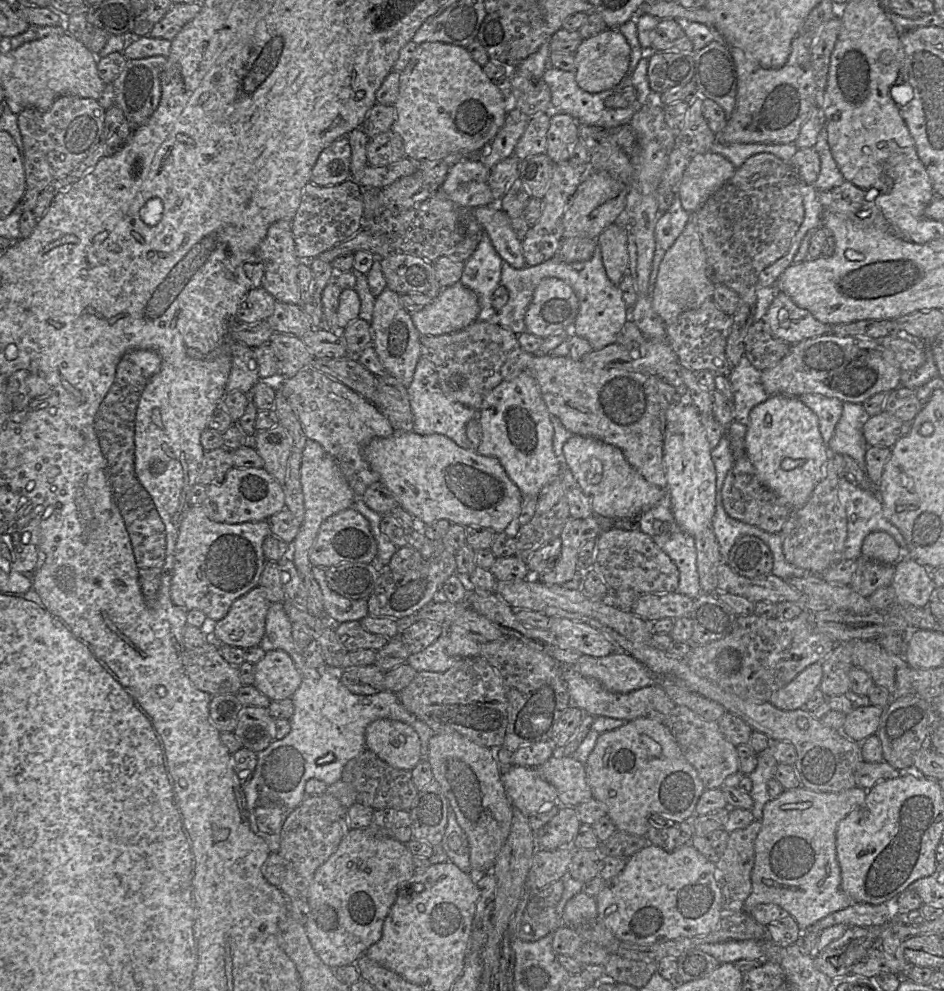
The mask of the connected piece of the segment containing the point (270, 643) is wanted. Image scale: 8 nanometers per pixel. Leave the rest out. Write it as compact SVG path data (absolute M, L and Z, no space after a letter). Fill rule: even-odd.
M271 603L266 615L265 633L259 644L265 652L270 650L287 652L302 675L299 687L291 696L294 705L293 715L289 719L291 730L284 738L273 740L268 747L257 753L255 769L247 780L242 781L250 827L257 836L265 840L271 852L279 851L283 823L307 796L305 783L311 778L321 780L328 786L339 781L346 763L366 749L365 731L370 723L378 719L390 719L409 724L418 733L424 751L435 734L427 724L405 709L396 693L384 690L374 695L353 694L339 678L339 671L345 669L331 669L329 666L318 669L309 667L293 641L291 623L283 603ZM328 753L333 753L335 758L332 762L326 763L325 755Z

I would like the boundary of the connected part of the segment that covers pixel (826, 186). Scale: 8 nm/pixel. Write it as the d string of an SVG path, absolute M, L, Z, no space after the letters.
M825 127L820 131L813 148L818 153L821 164L820 173L813 184L815 189L818 192L822 192L840 186L845 179L832 156Z

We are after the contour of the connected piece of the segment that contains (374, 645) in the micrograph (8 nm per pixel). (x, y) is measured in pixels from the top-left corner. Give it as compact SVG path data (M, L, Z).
M348 621L334 624L336 635L347 651L358 649L373 649L378 651L384 647L390 639L365 630L360 621Z

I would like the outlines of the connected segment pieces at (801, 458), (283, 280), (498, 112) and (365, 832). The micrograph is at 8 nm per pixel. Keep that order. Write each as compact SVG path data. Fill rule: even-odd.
M785 395L770 396L751 410L744 448L760 482L792 510L799 509L807 503L813 490L823 479L825 466L831 456L827 445L823 442L815 413L800 398Z
M282 219L271 224L266 236L260 242L256 254L261 257L264 264L264 276L261 286L270 293L276 301L300 305L301 297L297 273L301 260L296 255L291 221Z
M442 42L418 45L413 57L400 73L400 86L391 130L397 133L404 146L405 157L414 161L437 160L452 153L476 154L485 149L502 127L509 102L473 60L465 47Z
M367 828L350 829L343 837L336 851L315 871L306 899L309 906L309 914L305 925L305 931L312 948L324 964L332 969L350 964L356 964L358 958L365 955L369 947L381 939L385 918L399 895L399 889L401 890L404 887L407 888L409 886L409 880L415 875L413 857L414 855L410 852L406 844L391 837L375 836Z

